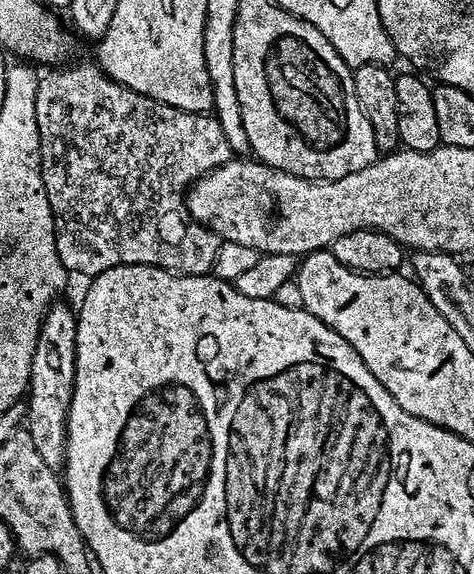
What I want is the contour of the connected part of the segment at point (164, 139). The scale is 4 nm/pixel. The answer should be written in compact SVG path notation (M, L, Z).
M93 61L82 62L79 66L63 65L61 68L50 68L39 77L36 88L36 128L40 136L38 159L42 165L42 183L48 196L50 211L54 217L54 239L56 252L60 256L60 264L71 275L86 274L93 276L108 268L117 266L158 266L162 270L170 270L174 274L208 274L213 271L216 255L222 246L222 239L209 226L197 222L190 216L186 207L186 196L191 186L198 182L215 168L233 159L234 153L228 140L225 139L223 128L217 118L206 112L188 112L120 84L114 78L109 78L101 66Z

